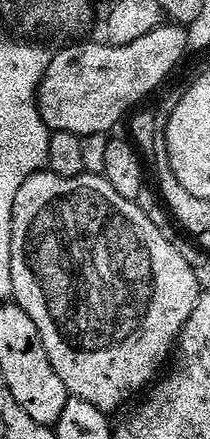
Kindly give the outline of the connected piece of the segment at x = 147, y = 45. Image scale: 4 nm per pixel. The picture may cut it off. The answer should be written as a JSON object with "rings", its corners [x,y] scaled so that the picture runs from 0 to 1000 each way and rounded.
{"rings":[[[776,50],[752,64],[719,68],[719,77],[690,77],[681,87],[643,87],[643,96],[619,100],[514,96],[329,100],[314,109],[281,112],[276,118],[257,116],[238,125],[224,159],[176,198],[176,248],[205,278],[248,298],[333,301],[376,312],[476,301],[533,303],[533,292],[576,271],[590,276],[619,251],[648,248],[676,230],[724,221],[771,198],[762,191],[800,178],[805,162],[857,141],[862,125],[886,125],[881,77],[886,66],[867,57]]]}

